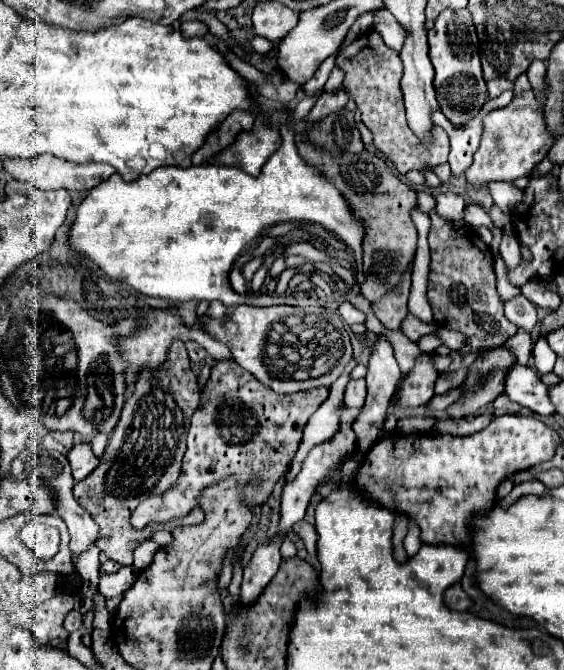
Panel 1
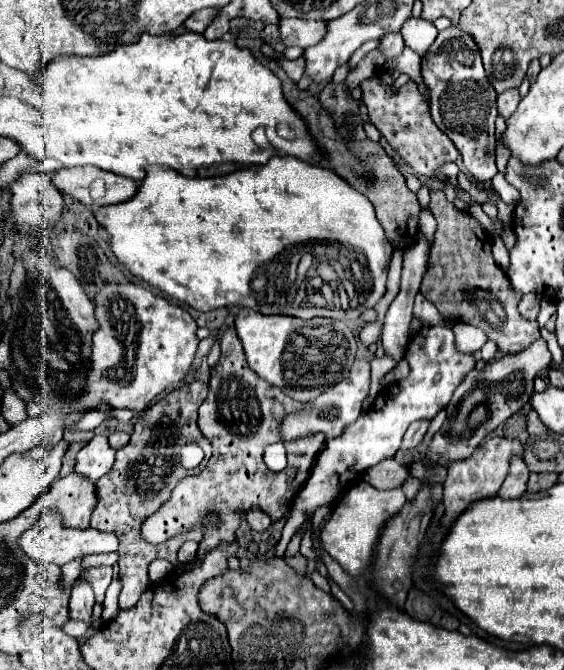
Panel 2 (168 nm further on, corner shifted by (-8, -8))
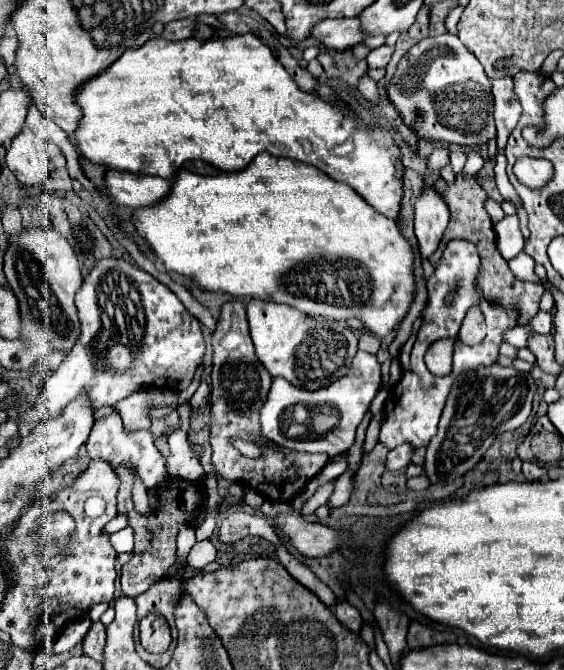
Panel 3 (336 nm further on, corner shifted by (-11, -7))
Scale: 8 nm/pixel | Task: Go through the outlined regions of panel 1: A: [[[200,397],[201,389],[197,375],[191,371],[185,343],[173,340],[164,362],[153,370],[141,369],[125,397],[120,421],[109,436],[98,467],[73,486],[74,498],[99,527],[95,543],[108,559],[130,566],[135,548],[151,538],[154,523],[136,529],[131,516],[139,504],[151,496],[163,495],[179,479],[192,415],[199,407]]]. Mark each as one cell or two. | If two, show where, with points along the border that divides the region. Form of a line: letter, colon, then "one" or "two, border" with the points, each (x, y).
A: one

